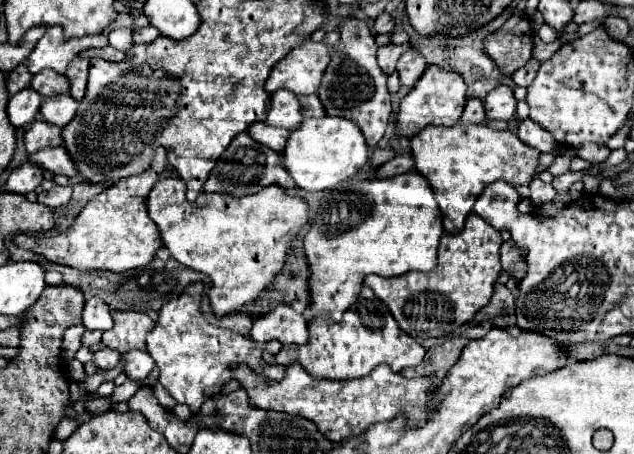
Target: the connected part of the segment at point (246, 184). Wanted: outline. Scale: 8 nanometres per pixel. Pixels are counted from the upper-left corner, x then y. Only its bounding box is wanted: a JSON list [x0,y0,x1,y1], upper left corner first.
[203,132,295,196]

